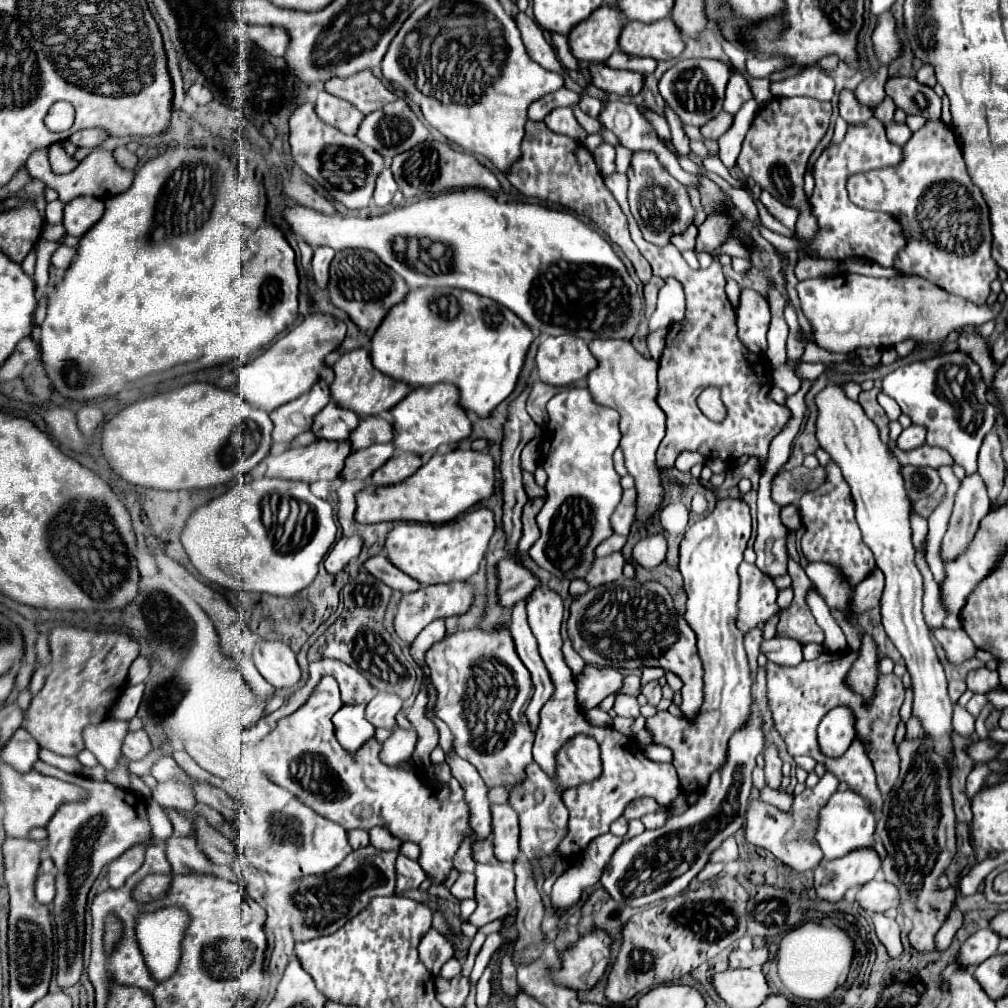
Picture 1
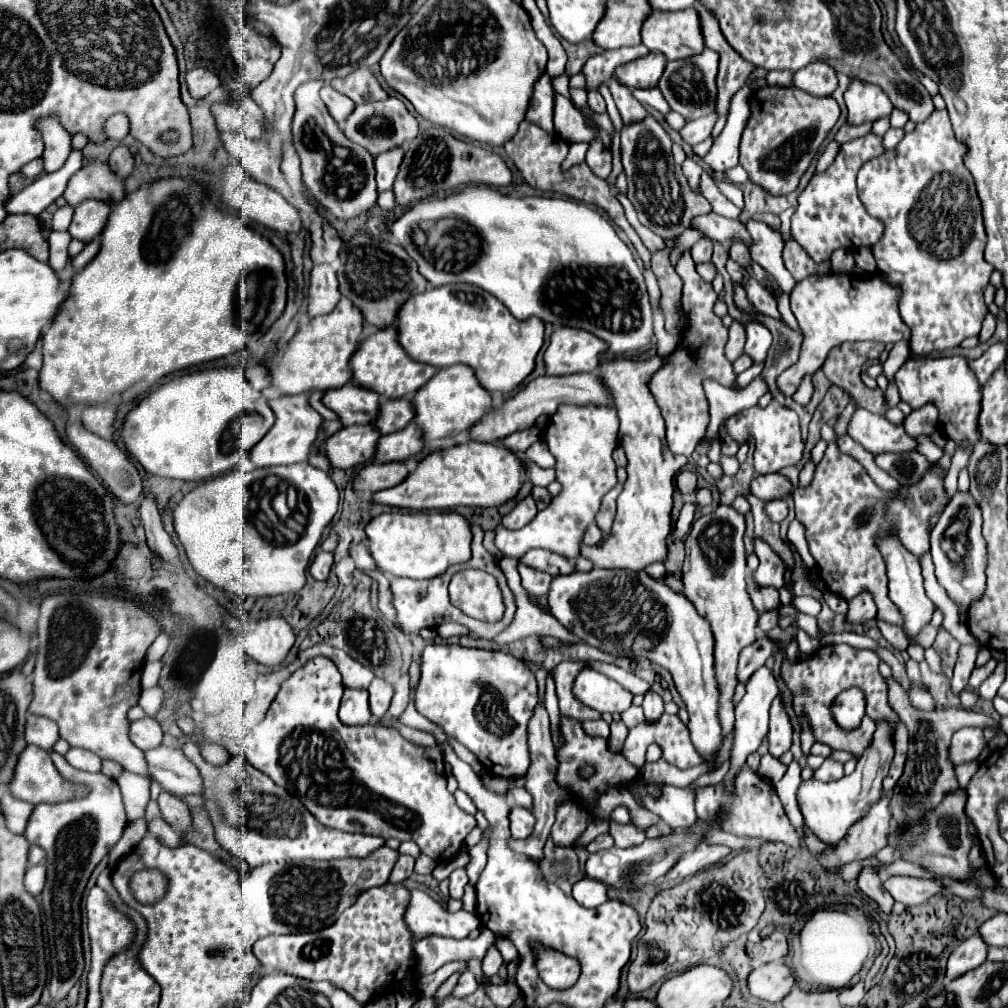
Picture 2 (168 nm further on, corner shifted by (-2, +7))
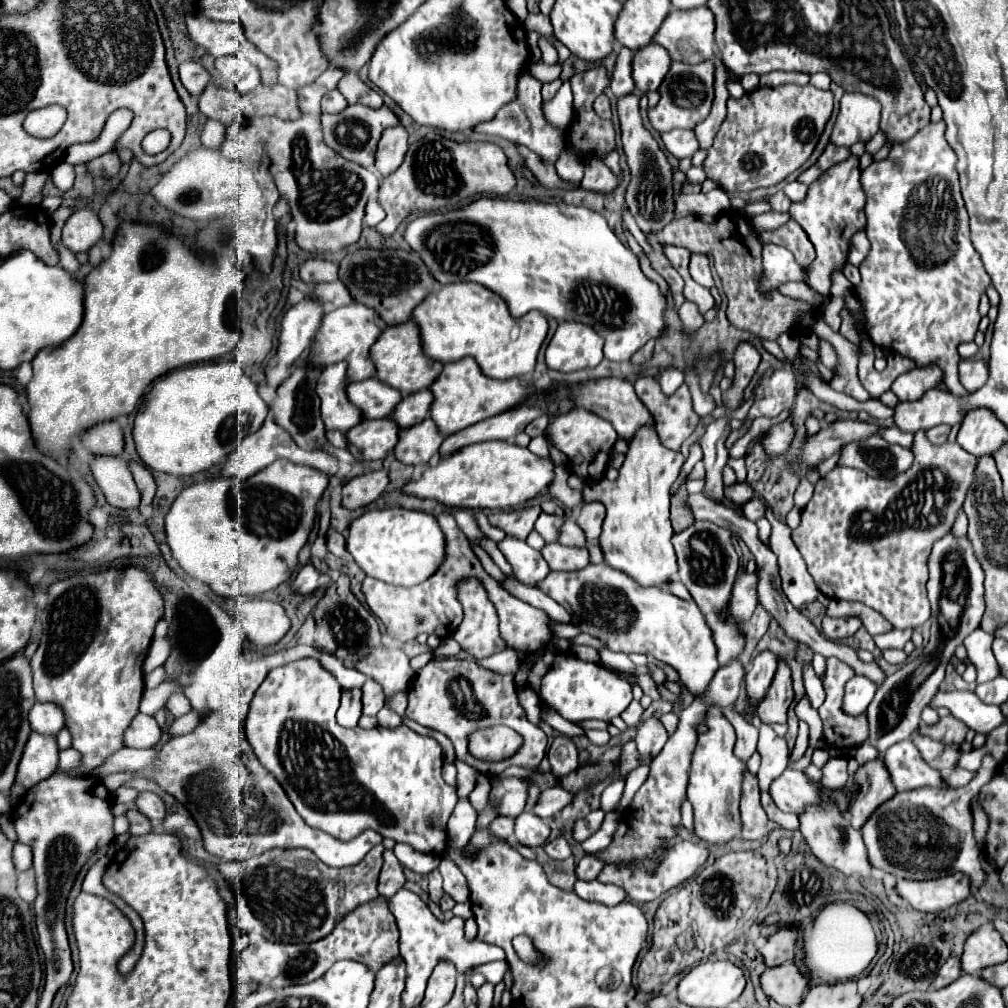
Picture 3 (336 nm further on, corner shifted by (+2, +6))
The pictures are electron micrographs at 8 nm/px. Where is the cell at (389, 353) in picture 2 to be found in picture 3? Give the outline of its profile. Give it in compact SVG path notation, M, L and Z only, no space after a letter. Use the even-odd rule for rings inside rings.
M408 320L404 324L394 324L394 326L386 326L376 344L372 346L370 352L370 360L376 366L376 378L388 386L392 386L394 390L398 390L400 394L414 394L418 390L424 390L432 384L432 380L436 380L436 376L442 372L442 364L440 362L432 362L422 354L420 348L420 336L418 336L418 326L414 320ZM432 366L434 366L434 376L432 376Z

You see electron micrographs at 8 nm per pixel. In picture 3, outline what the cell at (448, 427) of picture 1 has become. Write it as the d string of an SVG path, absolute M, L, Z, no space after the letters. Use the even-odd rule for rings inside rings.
M462 358L458 362L444 364L442 374L432 382L430 392L434 396L430 406L430 418L442 432L442 436L450 436L452 432L464 430L480 420L486 420L488 416L494 416L496 412L504 412L504 408L512 408L512 404L520 404L520 400L532 400L536 396L534 388L522 388L518 380L492 380L486 378L476 364L474 358ZM516 384L516 388L512 386Z

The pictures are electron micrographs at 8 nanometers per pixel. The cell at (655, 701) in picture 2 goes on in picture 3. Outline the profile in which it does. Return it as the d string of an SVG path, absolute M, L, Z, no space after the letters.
M656 718L644 720L636 730L636 746L642 754L658 754L668 740L666 728Z

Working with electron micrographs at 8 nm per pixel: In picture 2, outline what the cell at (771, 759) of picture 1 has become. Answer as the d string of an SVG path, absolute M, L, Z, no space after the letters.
M776 697L770 707L768 741L770 741L770 753L774 757L780 757L782 753L786 753L792 743L792 725L790 725L790 717L782 705L782 697Z

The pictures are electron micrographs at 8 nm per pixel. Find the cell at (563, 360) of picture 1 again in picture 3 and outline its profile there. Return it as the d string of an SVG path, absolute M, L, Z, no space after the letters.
M560 322L546 348L546 364L558 372L594 368L604 358L602 348L604 340L586 324Z

